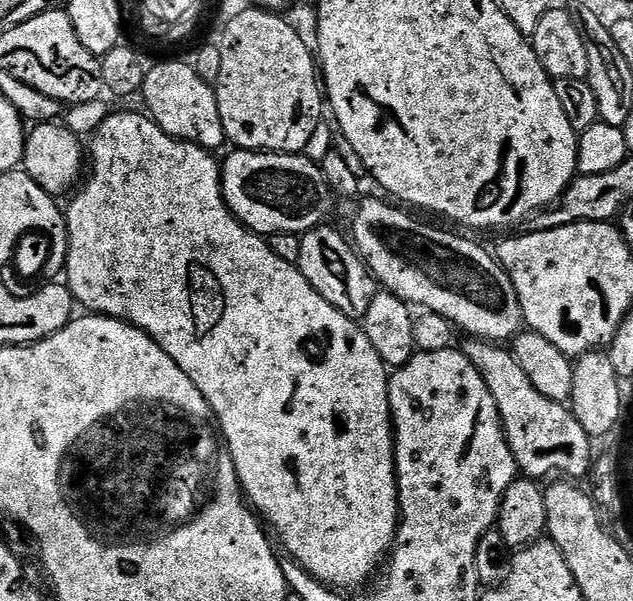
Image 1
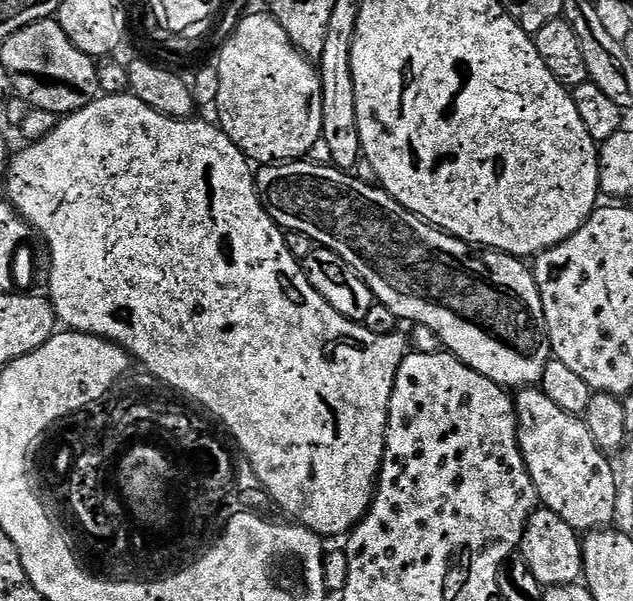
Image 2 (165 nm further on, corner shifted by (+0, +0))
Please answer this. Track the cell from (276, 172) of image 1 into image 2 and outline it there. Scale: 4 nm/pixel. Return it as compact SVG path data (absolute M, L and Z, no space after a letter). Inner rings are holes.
M301 158L282 164L266 164L255 173L256 190L260 193L260 199L264 201L264 208L268 211L275 224L280 225L285 233L297 232L298 234L306 234L312 239L313 245L334 250L334 254L342 257L360 275L362 282L366 282L366 286L371 290L375 303L388 307L396 316L397 321L413 320L414 323L421 324L422 327L436 332L437 338L444 343L441 345L452 355L458 357L466 366L470 366L470 370L478 370L478 374L482 374L482 378L490 378L490 382L500 385L505 390L519 390L539 385L542 374L546 374L546 366L549 360L553 359L552 343L548 337L546 314L542 310L542 298L536 285L536 277L533 269L529 265L527 268L524 265L527 263L521 257L507 256L505 252L474 250L473 245L466 243L465 240L459 240L458 237L451 236L448 232L441 232L440 229L429 224L422 217L405 210L389 192L384 191L383 188L375 183L372 183L373 185L367 184L366 181L352 176L356 174L349 174L347 171L334 168L331 163L311 164L310 161L311 159Z

